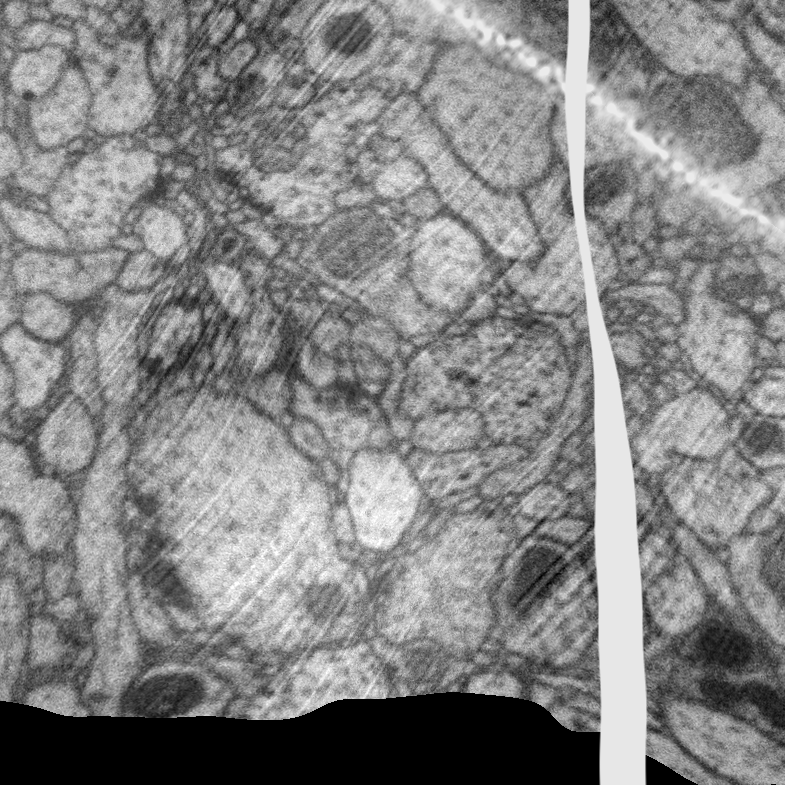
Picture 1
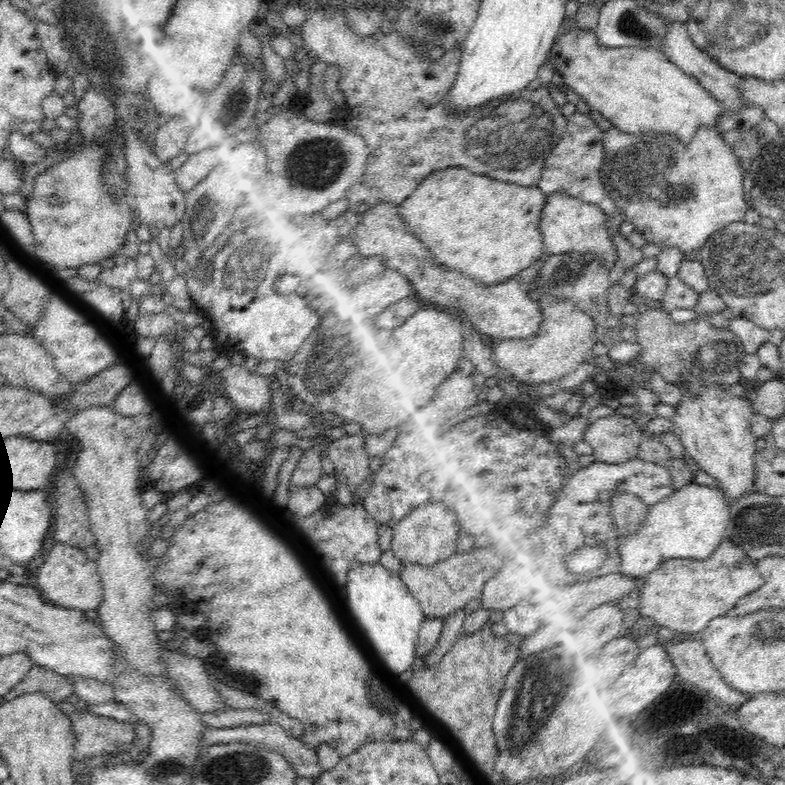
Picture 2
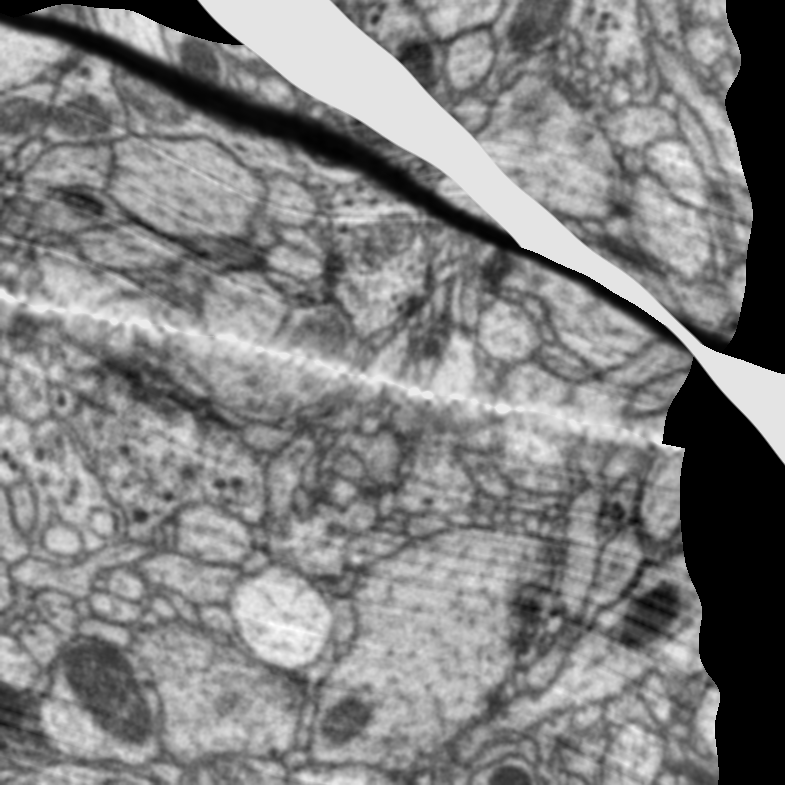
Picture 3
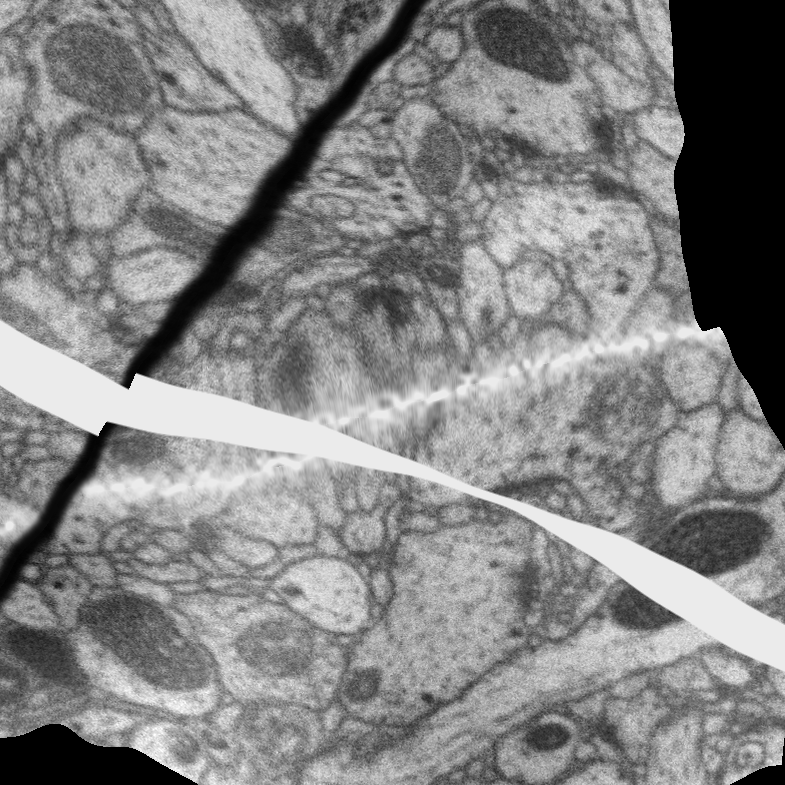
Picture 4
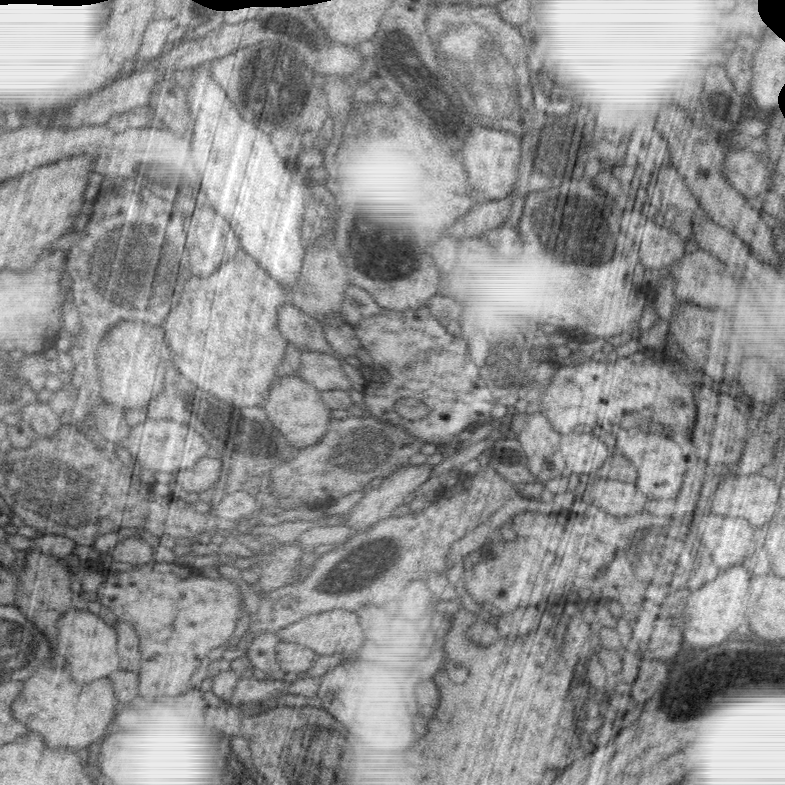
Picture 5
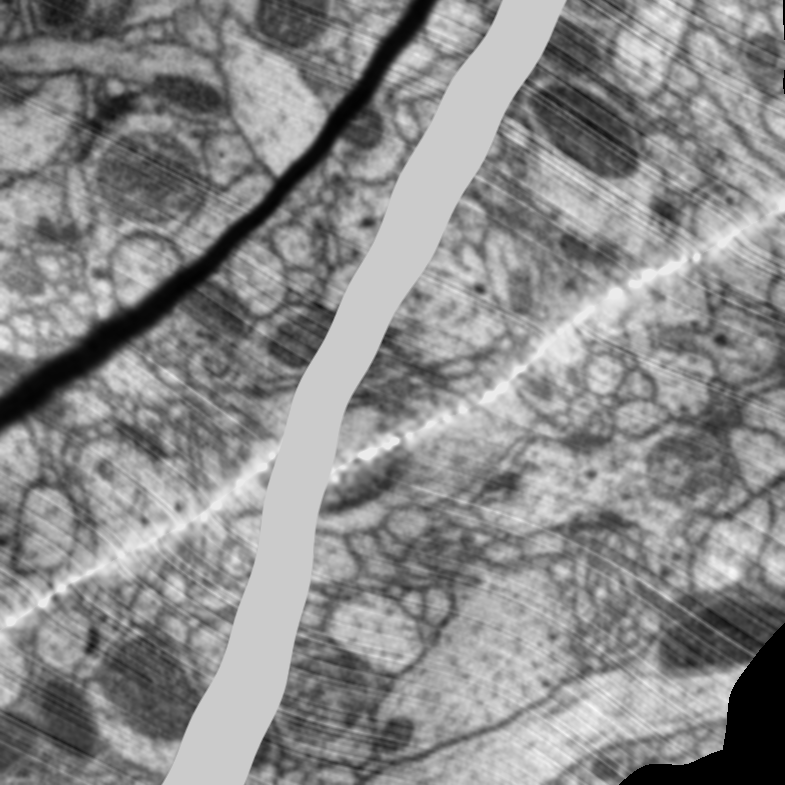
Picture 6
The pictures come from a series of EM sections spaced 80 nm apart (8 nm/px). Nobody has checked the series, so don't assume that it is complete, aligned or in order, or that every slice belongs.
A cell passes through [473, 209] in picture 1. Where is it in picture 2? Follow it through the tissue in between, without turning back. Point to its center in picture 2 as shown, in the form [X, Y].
[504, 312]

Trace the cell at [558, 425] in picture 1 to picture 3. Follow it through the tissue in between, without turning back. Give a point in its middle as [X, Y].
[123, 584]

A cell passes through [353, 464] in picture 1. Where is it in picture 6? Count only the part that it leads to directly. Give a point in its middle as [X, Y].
[371, 625]

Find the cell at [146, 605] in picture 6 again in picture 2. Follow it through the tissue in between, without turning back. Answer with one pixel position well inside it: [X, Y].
[600, 625]

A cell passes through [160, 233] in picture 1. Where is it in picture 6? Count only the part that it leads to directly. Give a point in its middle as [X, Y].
[604, 374]

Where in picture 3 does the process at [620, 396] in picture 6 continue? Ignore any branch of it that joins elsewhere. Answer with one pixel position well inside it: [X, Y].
[564, 364]

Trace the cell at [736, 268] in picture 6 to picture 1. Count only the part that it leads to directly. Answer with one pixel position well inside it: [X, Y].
[62, 116]

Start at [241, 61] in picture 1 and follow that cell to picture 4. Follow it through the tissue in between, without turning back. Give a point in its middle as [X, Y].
[409, 71]

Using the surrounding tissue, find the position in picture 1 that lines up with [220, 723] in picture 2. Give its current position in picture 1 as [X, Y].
[148, 645]

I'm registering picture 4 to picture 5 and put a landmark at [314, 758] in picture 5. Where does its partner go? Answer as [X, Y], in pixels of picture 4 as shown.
[275, 644]

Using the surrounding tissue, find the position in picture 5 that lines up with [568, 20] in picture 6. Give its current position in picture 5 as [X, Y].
[551, 120]

